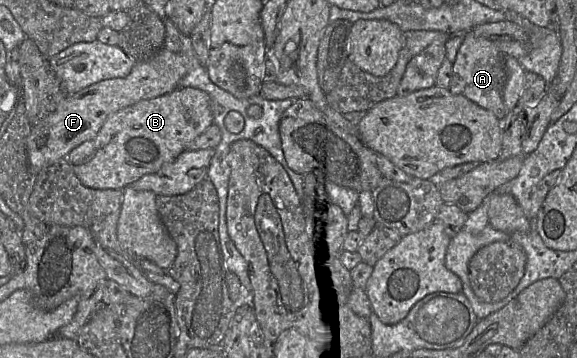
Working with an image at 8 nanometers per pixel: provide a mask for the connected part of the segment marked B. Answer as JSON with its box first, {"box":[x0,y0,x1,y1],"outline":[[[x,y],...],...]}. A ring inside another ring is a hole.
{"box":[67,87,212,190],"outline":[[[178,87],[167,94],[141,100],[111,114],[97,135],[74,148],[67,160],[84,186],[98,190],[124,189],[143,175],[156,173],[164,164],[173,161],[212,123],[208,94],[193,87]]]}

